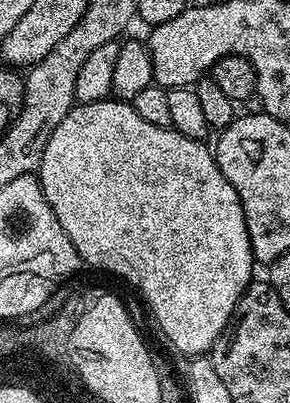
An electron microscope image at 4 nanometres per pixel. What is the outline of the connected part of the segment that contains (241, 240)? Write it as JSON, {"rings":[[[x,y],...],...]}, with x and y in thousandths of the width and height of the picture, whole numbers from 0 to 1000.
{"rings":[[[397,243],[307,258],[266,256],[172,333],[172,352],[159,352],[159,372],[145,382],[131,444],[159,481],[159,501],[172,501],[214,571],[228,571],[241,600],[269,620],[279,648],[293,658],[321,655],[359,675],[390,675],[393,682],[417,685],[448,712],[472,715],[486,739],[510,752],[555,829],[614,871],[638,873],[638,886],[672,888],[728,876],[734,849],[772,829],[786,797],[800,789],[800,772],[814,767],[817,749],[876,695],[876,682],[869,685],[876,638],[828,494],[807,462],[779,452],[766,422],[745,409],[734,370],[714,355],[614,333],[597,318],[548,318],[517,303],[500,303],[476,285],[476,273],[455,268],[452,256]]]}

